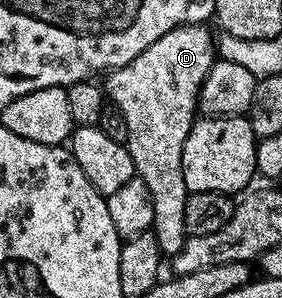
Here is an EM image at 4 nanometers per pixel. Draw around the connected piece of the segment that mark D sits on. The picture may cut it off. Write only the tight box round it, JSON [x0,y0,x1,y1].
[105,24,217,258]

